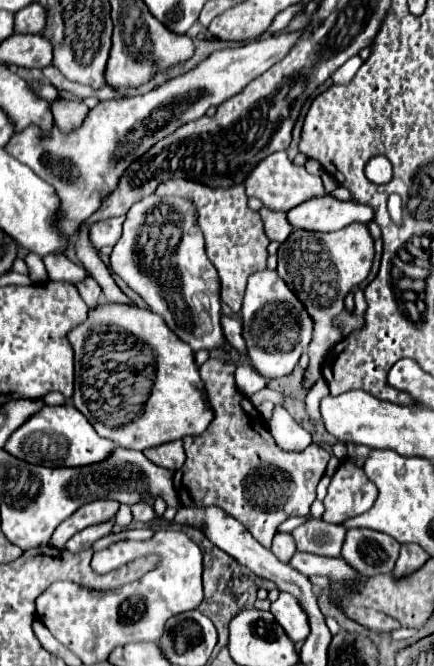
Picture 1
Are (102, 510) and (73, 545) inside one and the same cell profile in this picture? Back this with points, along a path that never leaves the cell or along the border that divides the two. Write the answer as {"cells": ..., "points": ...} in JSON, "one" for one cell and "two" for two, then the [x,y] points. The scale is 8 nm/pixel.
{"cells":"two","points":[[64,548],[65,543],[75,533],[87,527],[114,520]]}

